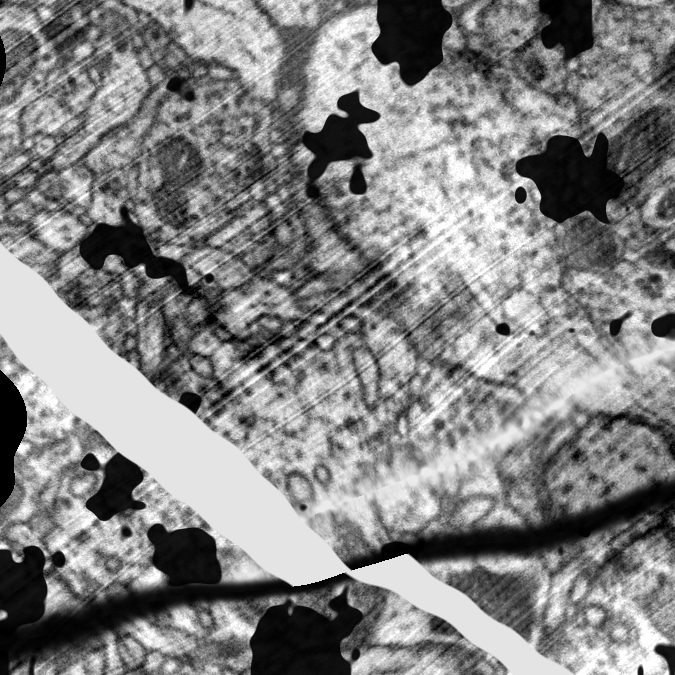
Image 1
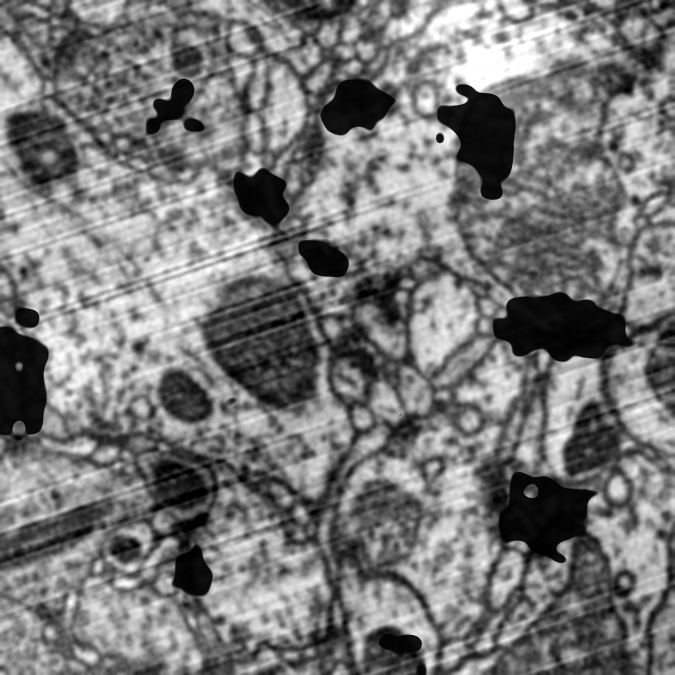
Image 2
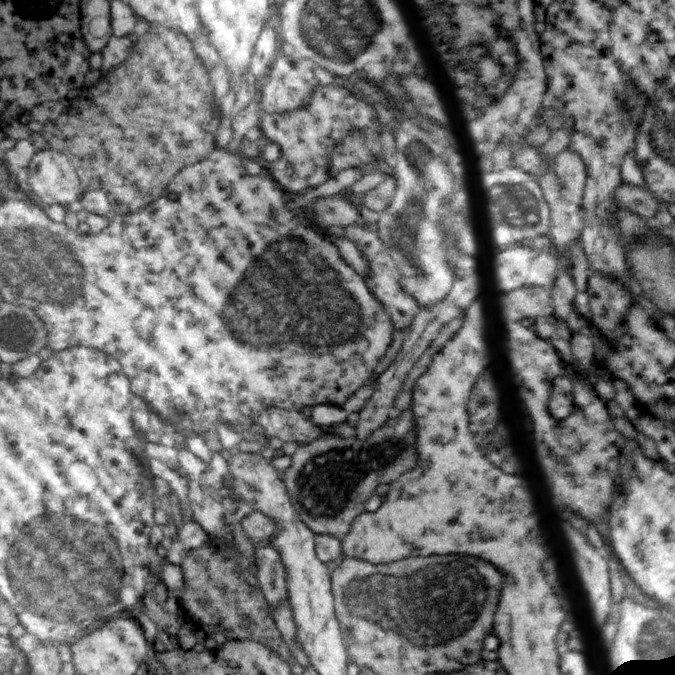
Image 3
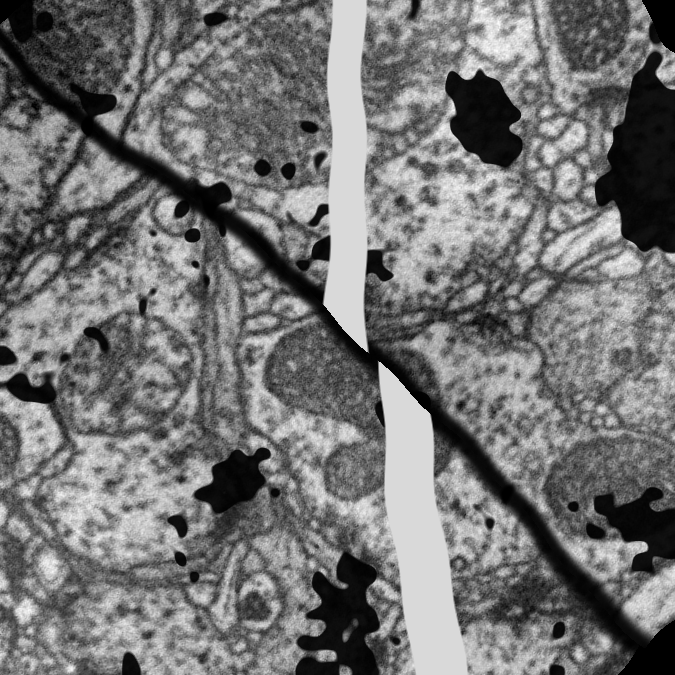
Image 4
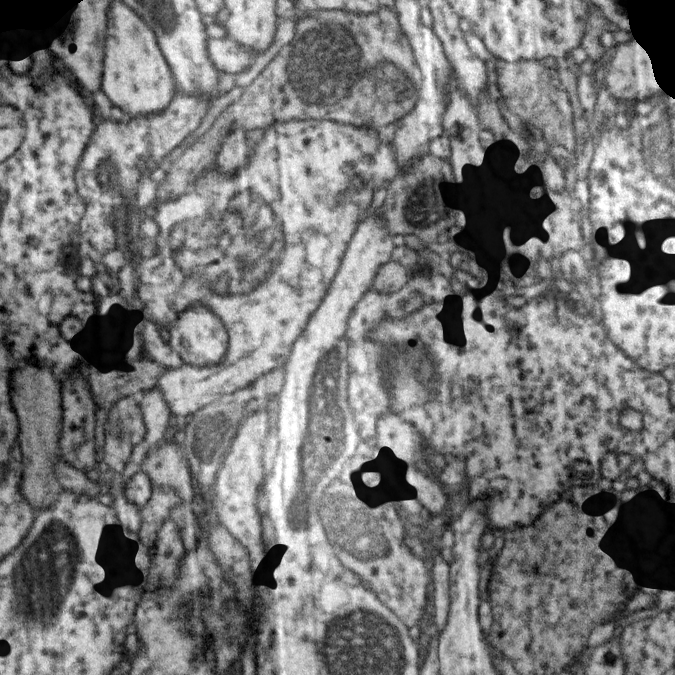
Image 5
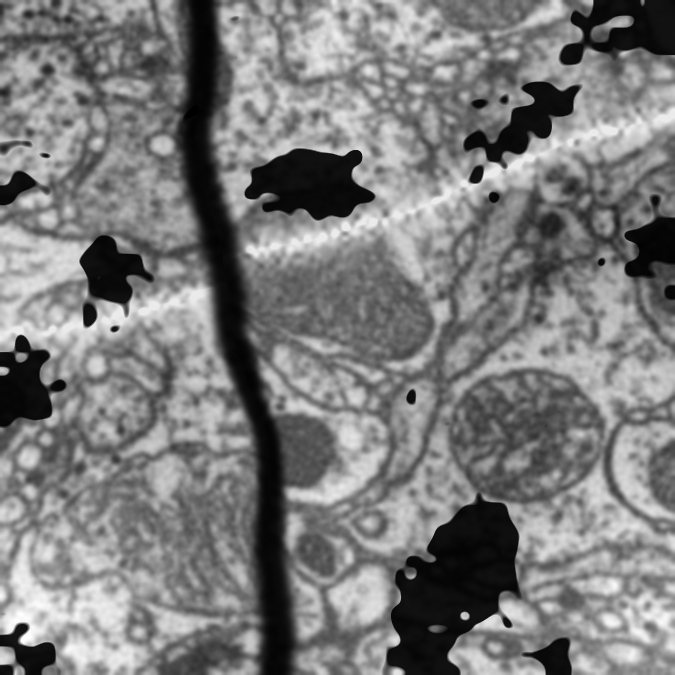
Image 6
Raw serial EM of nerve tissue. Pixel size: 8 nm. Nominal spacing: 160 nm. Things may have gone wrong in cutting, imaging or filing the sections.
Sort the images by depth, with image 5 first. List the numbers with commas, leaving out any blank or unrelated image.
5, 3, 6, 4, 2, 1

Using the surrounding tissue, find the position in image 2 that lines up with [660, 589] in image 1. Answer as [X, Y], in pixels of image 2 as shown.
[573, 578]

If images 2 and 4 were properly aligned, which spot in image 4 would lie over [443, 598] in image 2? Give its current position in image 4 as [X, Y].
[26, 364]

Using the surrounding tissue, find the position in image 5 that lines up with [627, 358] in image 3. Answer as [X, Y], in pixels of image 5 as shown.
[68, 295]

